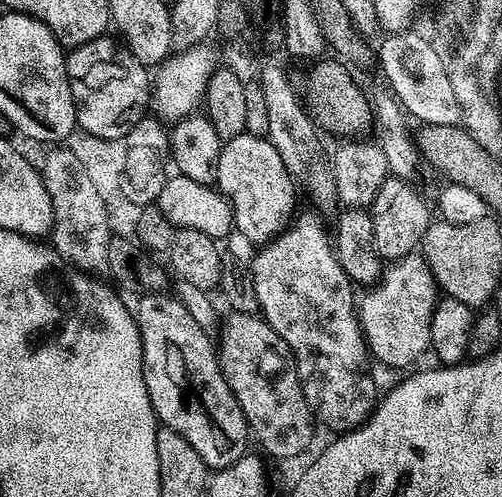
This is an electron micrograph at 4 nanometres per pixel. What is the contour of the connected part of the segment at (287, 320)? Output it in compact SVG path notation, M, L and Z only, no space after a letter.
M301 212L294 223L255 250L256 258L252 261L250 280L256 292L259 316L264 318L267 325L274 327L278 335L282 335L282 339L296 356L296 370L300 376L302 391L306 395L306 403L312 408L315 420L341 434L357 429L367 421L376 408L378 392L376 393L375 379L368 374L370 354L368 346L364 344L364 332L360 329L358 305L354 297L352 301L353 286L346 271L342 271L338 263L329 226L328 229L324 226L324 217L319 212L313 212Z

